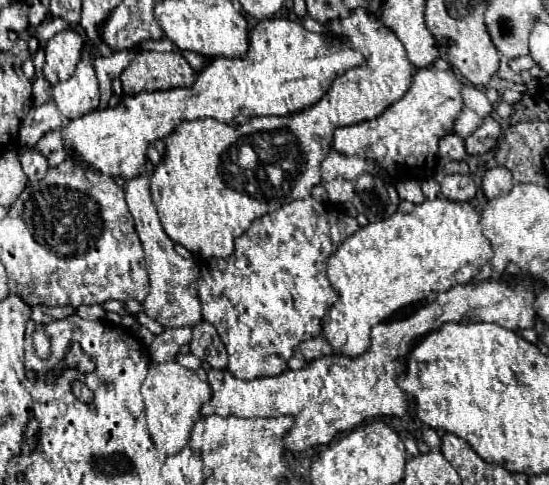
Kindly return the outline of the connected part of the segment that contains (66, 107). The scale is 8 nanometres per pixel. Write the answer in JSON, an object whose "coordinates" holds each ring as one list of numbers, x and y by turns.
{"coordinates":[[88,58,80,60,68,80,50,86,50,98,66,118,80,118,96,110,100,104,100,90,92,62]]}

